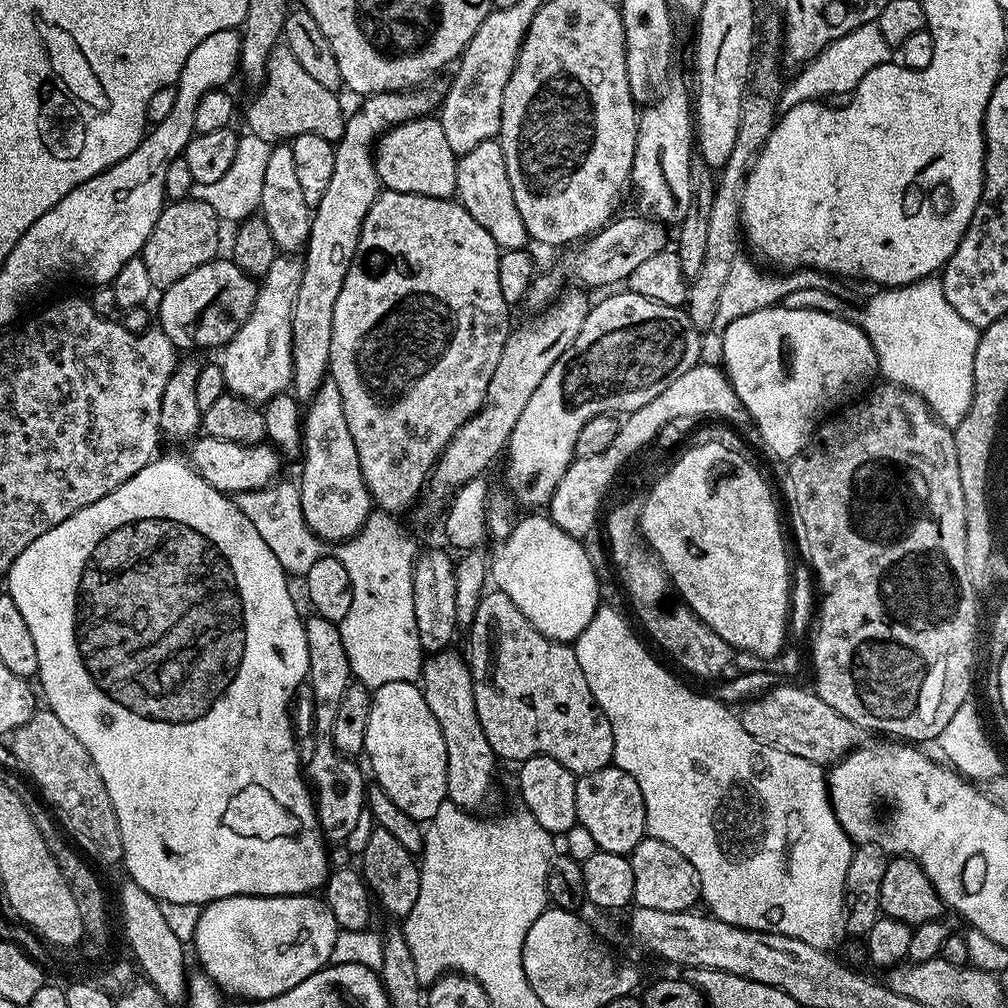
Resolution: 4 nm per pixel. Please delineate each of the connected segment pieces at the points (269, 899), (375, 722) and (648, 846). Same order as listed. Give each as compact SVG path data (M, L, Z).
M305 894L303 896L227 896L201 907L194 947L196 947L196 956L200 959L199 967L218 985L221 993L228 994L228 992L233 992L236 996L245 996L245 1001L248 1002L254 1000L273 1000L275 996L286 994L286 990L298 986L298 982L310 978L310 974L320 971L321 968L331 961L337 931L334 914L330 914L330 910L323 899L317 898L312 894Z
M386 682L386 686L382 686L381 688L375 689L372 692L372 705L370 706L370 722L366 722L366 746L364 747L363 755L365 757L368 756L368 764L367 767L370 769L372 767L372 772L376 775L375 783L382 790L386 790L386 794L390 794L391 800L393 800L399 807L402 809L405 814L410 814L410 818L414 818L415 820L419 820L421 822L427 822L434 818L434 814L438 814L438 806L442 806L448 800L448 791L446 790L446 742L442 742L442 730L438 726L438 718L434 718L434 714L430 714L430 706L426 706L426 698L424 697L423 691L413 682Z
M645 838L630 853L634 870L634 904L637 908L666 910L667 912L687 912L701 903L698 870L674 846Z

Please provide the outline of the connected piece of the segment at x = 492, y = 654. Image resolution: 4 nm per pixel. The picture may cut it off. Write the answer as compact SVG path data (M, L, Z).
M499 590L485 591L480 597L470 631L474 706L478 706L482 730L501 761L549 756L577 777L613 763L610 722L596 705L571 643L546 638Z

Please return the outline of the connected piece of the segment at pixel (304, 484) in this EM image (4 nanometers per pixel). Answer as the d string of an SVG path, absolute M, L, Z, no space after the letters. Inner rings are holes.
M330 378L324 379L308 407L310 408L308 412L305 411L302 422L303 455L301 464L303 464L300 480L298 479L302 512L307 526L314 535L325 543L339 544L355 537L372 513L374 501L368 492L365 479L362 478L361 462L358 460L357 447L354 446L350 428L346 423L342 396L340 396L337 384Z

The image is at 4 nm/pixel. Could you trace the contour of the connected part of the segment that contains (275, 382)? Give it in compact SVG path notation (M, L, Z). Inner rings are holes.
M241 330L221 347L218 363L223 370L226 390L231 395L247 400L266 402L272 396L285 392L292 381L292 333L247 332Z

